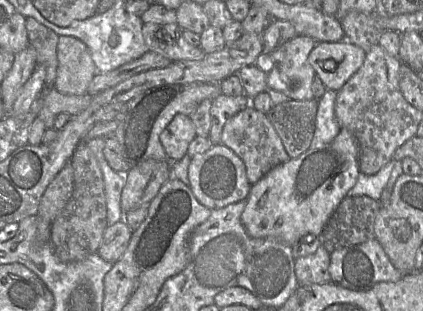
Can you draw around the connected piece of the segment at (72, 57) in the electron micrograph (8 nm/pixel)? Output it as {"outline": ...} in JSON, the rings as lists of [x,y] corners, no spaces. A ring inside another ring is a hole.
{"outline":[[[59,36],[58,67],[53,87],[62,94],[84,95],[98,73],[89,48],[71,36]]]}

